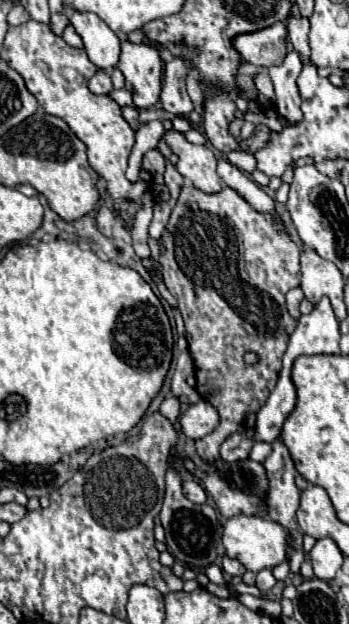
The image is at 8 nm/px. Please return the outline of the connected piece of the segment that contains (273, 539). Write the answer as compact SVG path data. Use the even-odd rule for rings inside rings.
M235 515L225 521L221 541L225 547L225 555L241 561L243 567L253 573L259 573L261 569L273 569L281 561L287 561L287 531L271 519Z

